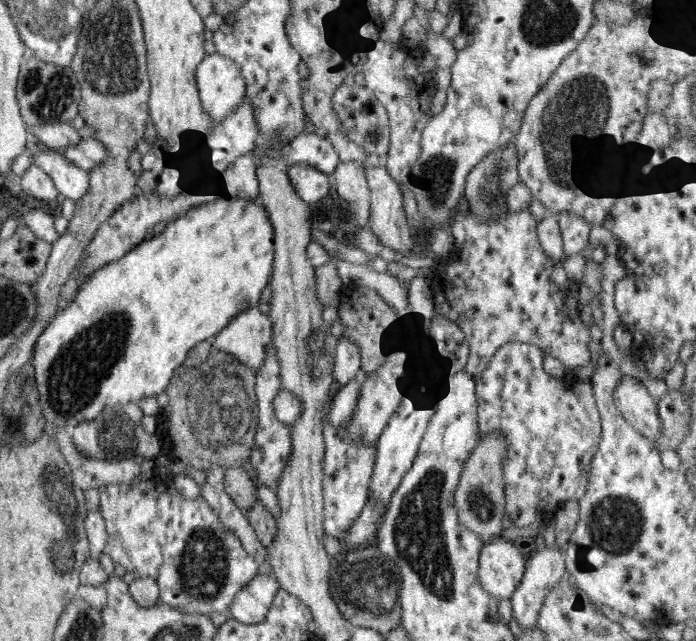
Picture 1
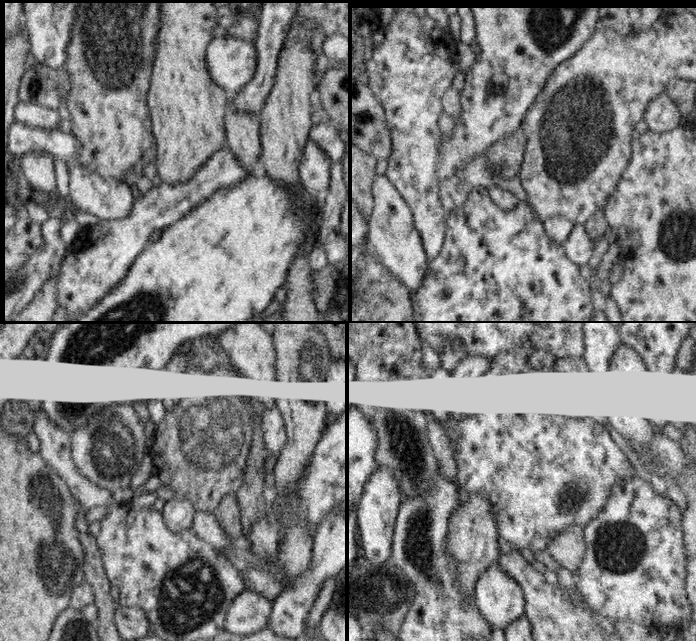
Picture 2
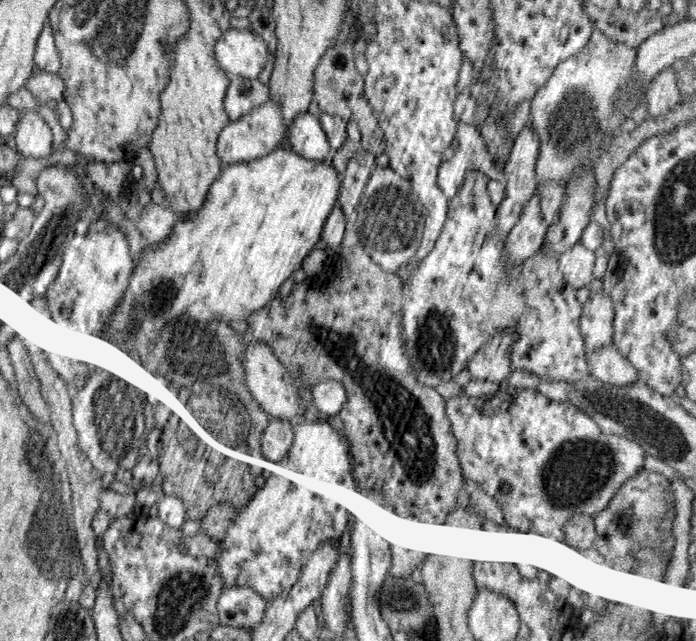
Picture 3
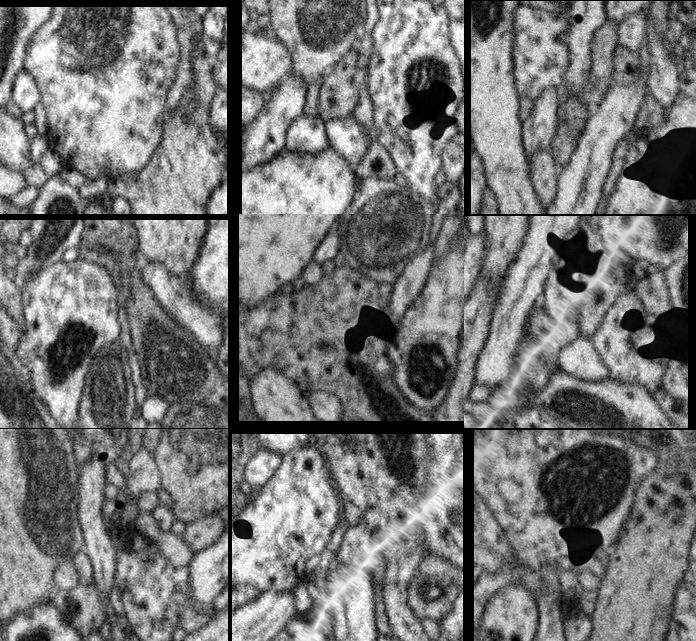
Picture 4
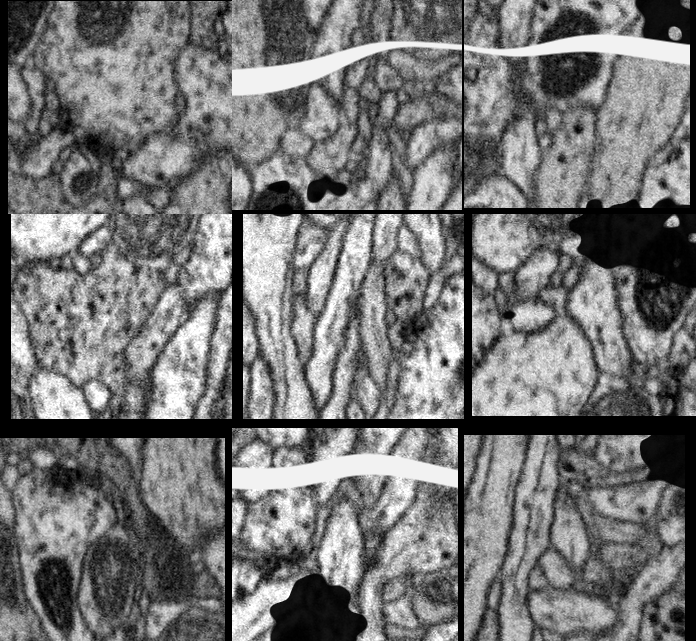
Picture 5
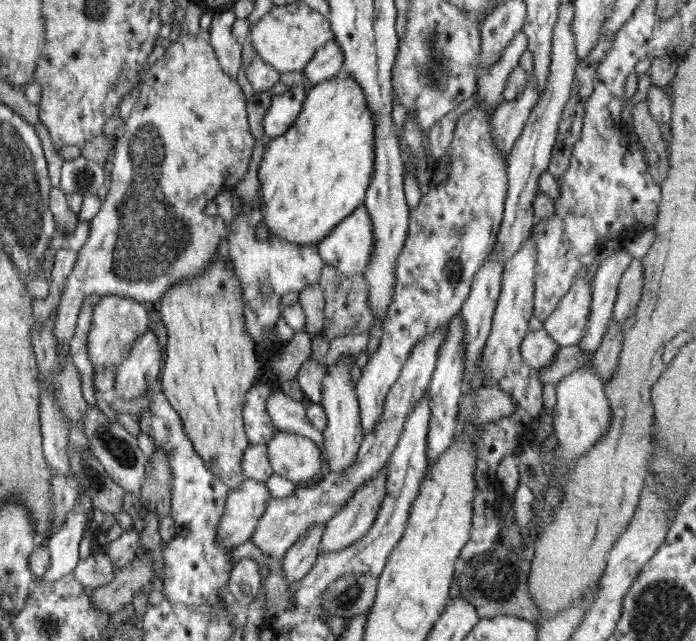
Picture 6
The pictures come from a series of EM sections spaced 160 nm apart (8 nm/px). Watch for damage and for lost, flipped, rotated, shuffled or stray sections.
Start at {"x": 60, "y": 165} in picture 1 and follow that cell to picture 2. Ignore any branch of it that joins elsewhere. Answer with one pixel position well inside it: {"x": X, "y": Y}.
{"x": 106, "y": 200}

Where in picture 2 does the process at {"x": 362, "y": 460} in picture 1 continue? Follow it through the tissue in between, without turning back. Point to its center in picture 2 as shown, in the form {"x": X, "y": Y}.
{"x": 333, "y": 546}

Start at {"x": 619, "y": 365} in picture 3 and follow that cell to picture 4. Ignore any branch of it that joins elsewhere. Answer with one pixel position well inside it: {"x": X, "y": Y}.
{"x": 579, "y": 359}

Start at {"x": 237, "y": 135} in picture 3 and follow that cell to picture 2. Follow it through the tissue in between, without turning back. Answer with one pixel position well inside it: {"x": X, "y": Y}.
{"x": 96, "y": 263}

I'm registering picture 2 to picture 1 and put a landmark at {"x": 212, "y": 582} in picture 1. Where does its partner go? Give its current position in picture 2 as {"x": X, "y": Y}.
{"x": 208, "y": 599}

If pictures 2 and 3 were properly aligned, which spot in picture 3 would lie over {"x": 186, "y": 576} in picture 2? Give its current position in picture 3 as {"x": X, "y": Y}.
{"x": 185, "y": 569}

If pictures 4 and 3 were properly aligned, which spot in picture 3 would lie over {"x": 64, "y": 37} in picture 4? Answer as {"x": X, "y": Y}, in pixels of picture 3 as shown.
{"x": 80, "y": 8}

